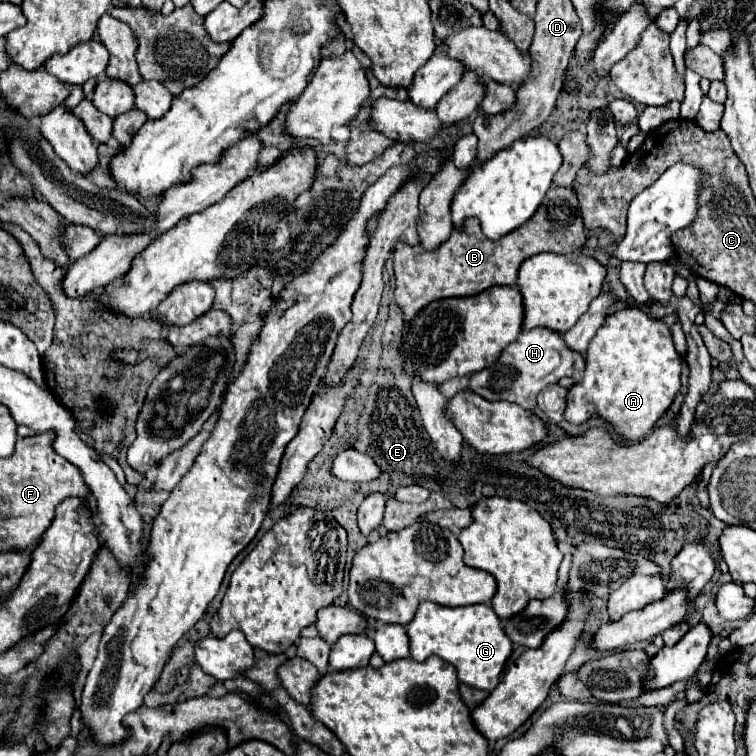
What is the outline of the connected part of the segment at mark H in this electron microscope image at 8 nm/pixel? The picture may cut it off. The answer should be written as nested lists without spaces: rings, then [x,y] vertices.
[[[538,327],[538,329],[522,331],[516,337],[516,341],[510,343],[500,353],[500,359],[492,367],[474,373],[470,377],[470,389],[476,395],[484,397],[486,401],[512,401],[518,403],[522,409],[534,411],[536,397],[542,389],[560,381],[562,377],[574,377],[576,381],[580,381],[582,371],[584,371],[582,355],[568,351],[560,333]]]

